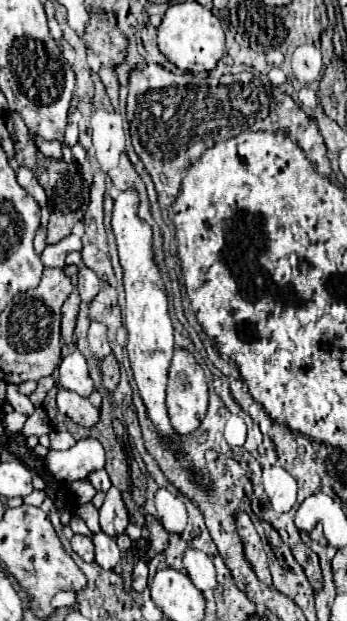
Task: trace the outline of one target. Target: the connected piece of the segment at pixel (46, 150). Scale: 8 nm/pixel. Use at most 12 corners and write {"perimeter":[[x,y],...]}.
{"perimeter":[[32,138],[44,156],[60,158],[58,142],[44,142],[44,138]]}

